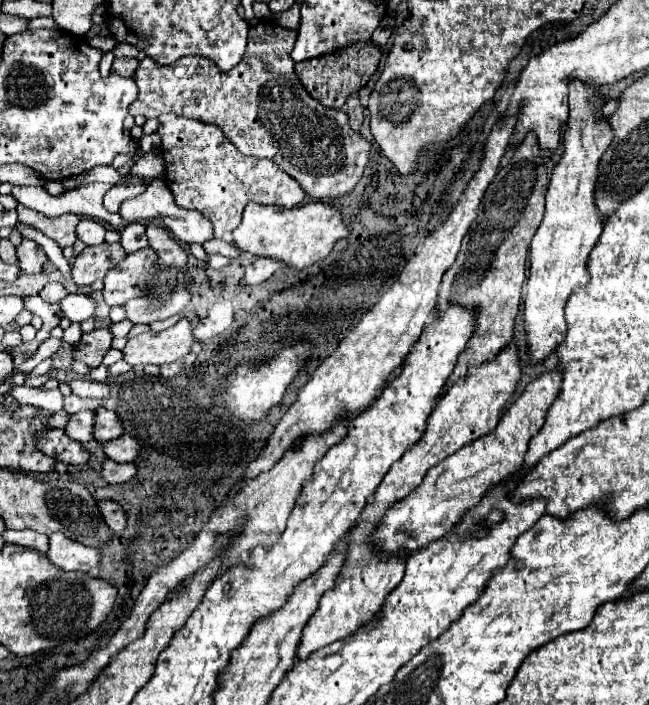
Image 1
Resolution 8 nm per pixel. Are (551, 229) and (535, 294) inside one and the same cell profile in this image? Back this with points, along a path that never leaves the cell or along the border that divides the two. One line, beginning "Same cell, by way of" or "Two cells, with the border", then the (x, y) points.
Same cell, by way of (540, 254)

